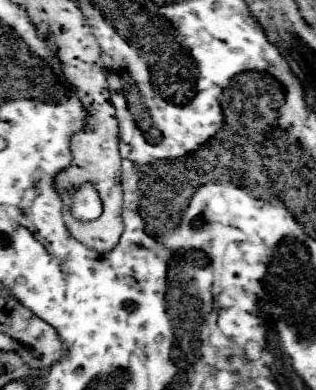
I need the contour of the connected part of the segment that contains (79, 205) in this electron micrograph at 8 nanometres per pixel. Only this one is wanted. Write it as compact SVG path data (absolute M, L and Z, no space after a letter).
M85 182L79 188L73 190L73 204L71 204L71 212L77 220L91 220L91 218L99 218L103 214L103 204L99 198L99 192L95 190L93 184Z

